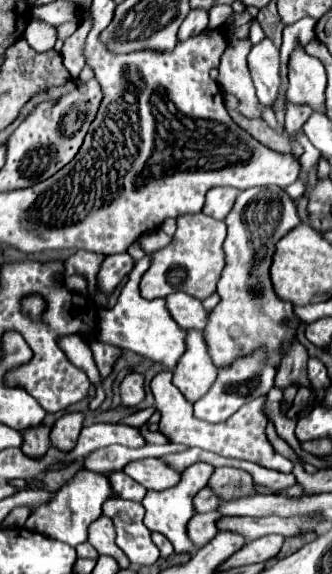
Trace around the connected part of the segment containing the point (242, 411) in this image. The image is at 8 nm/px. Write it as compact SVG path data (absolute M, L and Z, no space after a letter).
M163 370L161 374L157 374L151 382L151 390L155 396L155 406L161 412L161 422L159 422L159 432L175 444L185 444L185 446L197 446L201 450L209 450L215 452L219 456L227 456L227 458L243 458L249 462L255 462L259 466L271 468L271 470L279 470L279 472L291 472L293 470L293 462L281 454L275 452L275 448L271 446L271 442L265 436L265 426L267 420L261 412L265 398L257 398L251 400L249 404L245 404L243 408L239 408L229 420L225 420L223 424L211 424L211 422L203 422L197 420L193 416L193 406L185 400L185 396L181 392L175 392L175 386L171 382L171 372Z

